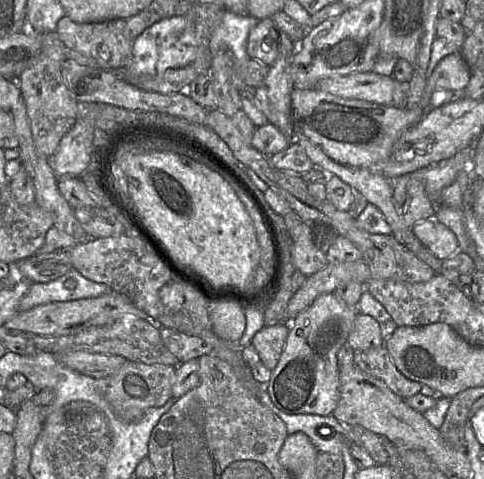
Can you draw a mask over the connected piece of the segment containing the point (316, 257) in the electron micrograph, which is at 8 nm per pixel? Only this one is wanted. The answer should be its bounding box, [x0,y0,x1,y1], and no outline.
[292,223,329,277]

